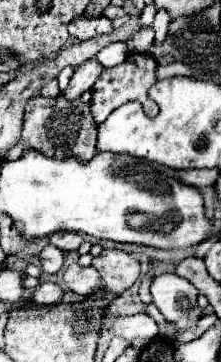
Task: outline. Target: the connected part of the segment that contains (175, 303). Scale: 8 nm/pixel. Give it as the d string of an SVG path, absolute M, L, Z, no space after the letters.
M177 274L155 276L151 284L151 296L165 320L177 324L175 332L161 334L169 340L175 340L179 330L195 324L203 316L203 312L197 308L197 288L187 278Z

